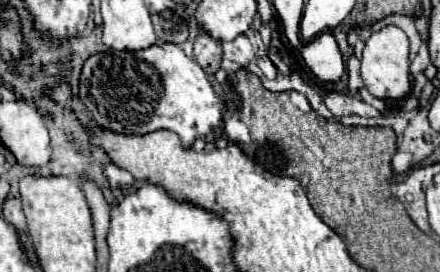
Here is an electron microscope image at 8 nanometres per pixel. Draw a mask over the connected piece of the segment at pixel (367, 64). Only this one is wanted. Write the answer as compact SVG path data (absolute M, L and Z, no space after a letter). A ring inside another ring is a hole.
M383 27L381 31L373 33L369 37L369 41L365 43L365 51L361 57L361 77L363 83L367 87L367 91L377 97L377 99L387 99L400 97L397 100L405 99L405 87L407 87L407 95L411 88L411 79L409 79L409 39L407 35L395 27ZM403 87L403 93L401 93Z

